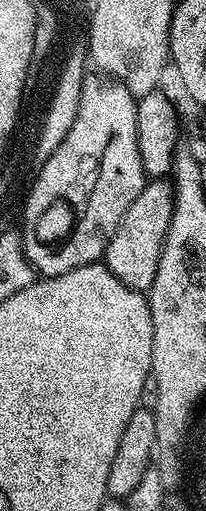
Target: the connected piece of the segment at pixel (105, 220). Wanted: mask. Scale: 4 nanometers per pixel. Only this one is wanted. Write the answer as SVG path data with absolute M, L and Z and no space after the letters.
M88 76L81 85L81 96L78 100L78 112L74 116L74 124L70 124L70 132L54 148L50 160L31 179L28 203L24 206L24 222L28 226L36 226L40 218L48 214L48 209L55 202L65 202L72 209L72 231L61 242L36 242L32 234L23 235L24 251L37 275L45 278L62 276L66 272L74 272L74 268L82 268L86 264L101 261L122 220L126 216L126 208L134 204L138 192L142 192L146 175L142 168L142 156L138 152L138 132L136 131L137 95L131 94L121 82L107 76Z

